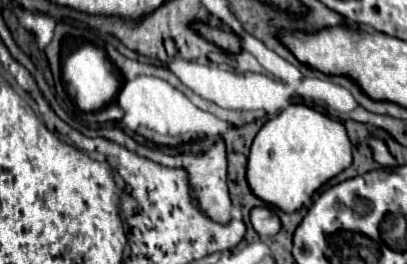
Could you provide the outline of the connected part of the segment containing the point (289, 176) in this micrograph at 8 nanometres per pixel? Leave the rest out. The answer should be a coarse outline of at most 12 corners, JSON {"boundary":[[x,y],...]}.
{"boundary":[[289,104],[257,132],[247,182],[291,214],[349,166],[345,126]]}

